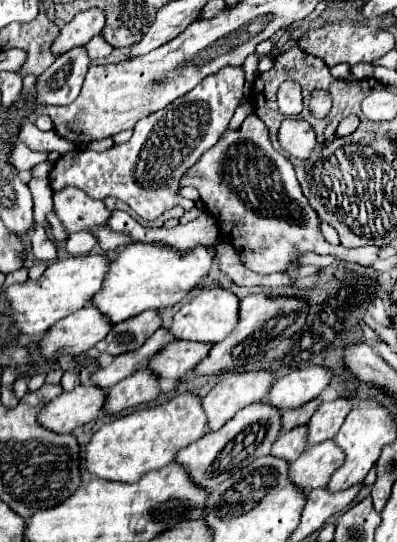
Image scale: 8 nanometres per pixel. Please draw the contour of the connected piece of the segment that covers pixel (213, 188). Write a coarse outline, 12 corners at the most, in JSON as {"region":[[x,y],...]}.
{"region":[[249,115],[181,185],[255,273],[295,253],[362,266],[377,246],[323,239],[291,161]]}

